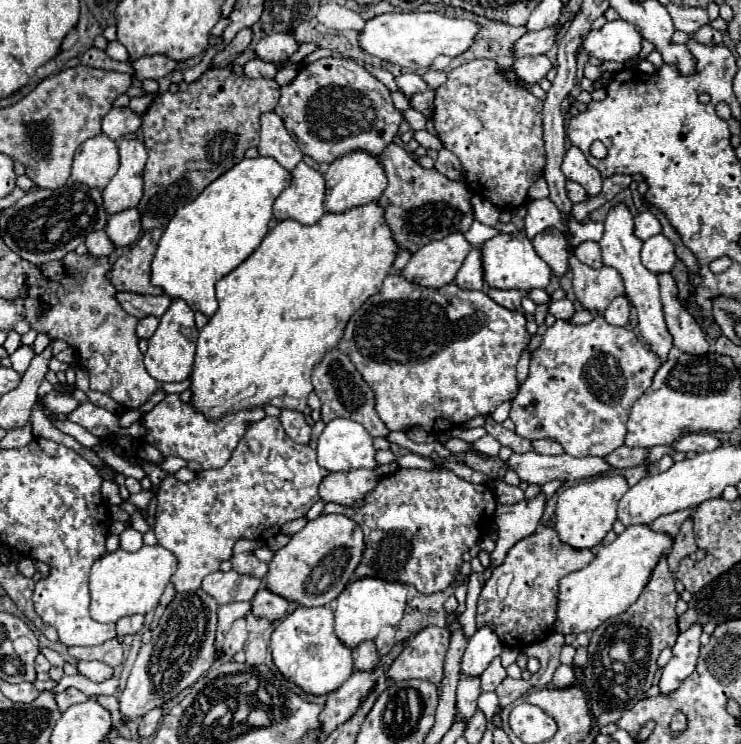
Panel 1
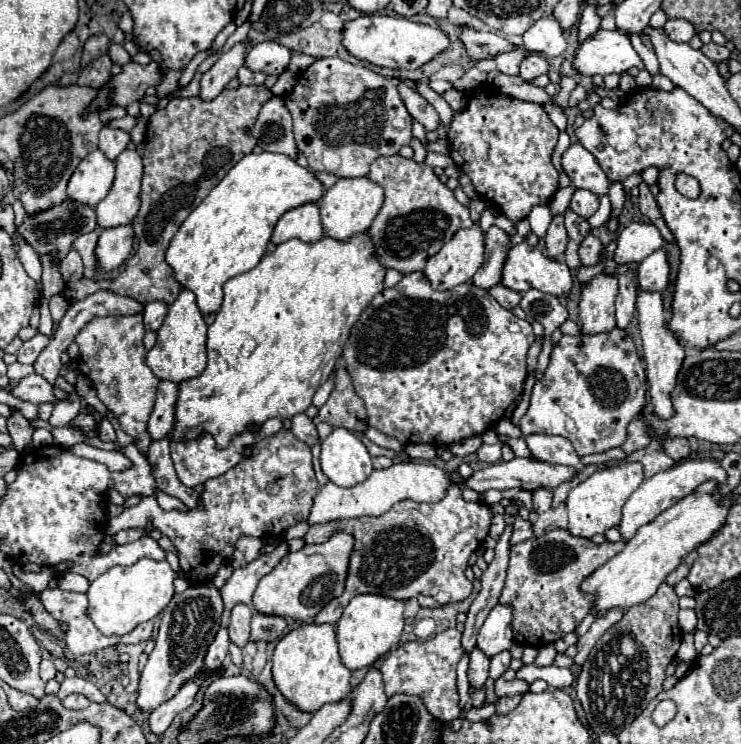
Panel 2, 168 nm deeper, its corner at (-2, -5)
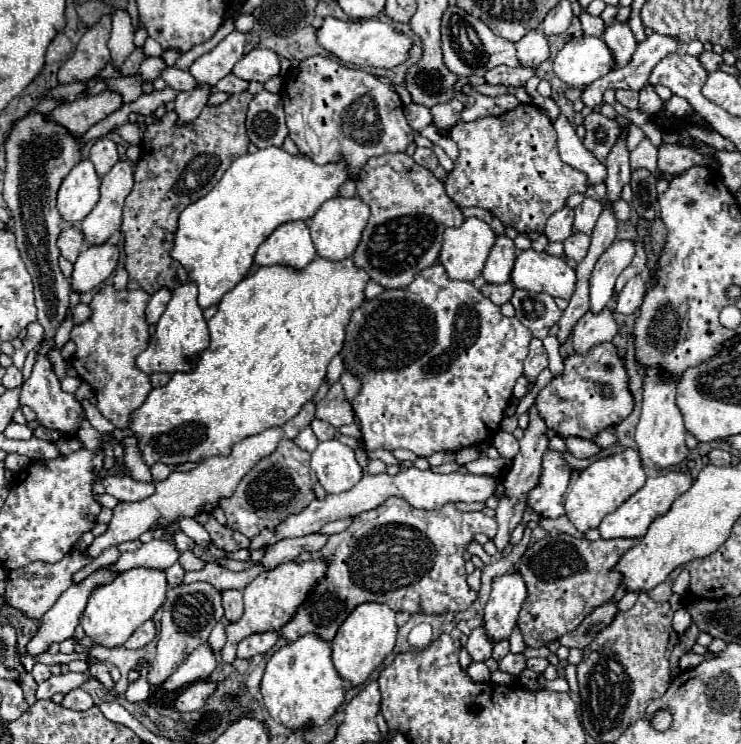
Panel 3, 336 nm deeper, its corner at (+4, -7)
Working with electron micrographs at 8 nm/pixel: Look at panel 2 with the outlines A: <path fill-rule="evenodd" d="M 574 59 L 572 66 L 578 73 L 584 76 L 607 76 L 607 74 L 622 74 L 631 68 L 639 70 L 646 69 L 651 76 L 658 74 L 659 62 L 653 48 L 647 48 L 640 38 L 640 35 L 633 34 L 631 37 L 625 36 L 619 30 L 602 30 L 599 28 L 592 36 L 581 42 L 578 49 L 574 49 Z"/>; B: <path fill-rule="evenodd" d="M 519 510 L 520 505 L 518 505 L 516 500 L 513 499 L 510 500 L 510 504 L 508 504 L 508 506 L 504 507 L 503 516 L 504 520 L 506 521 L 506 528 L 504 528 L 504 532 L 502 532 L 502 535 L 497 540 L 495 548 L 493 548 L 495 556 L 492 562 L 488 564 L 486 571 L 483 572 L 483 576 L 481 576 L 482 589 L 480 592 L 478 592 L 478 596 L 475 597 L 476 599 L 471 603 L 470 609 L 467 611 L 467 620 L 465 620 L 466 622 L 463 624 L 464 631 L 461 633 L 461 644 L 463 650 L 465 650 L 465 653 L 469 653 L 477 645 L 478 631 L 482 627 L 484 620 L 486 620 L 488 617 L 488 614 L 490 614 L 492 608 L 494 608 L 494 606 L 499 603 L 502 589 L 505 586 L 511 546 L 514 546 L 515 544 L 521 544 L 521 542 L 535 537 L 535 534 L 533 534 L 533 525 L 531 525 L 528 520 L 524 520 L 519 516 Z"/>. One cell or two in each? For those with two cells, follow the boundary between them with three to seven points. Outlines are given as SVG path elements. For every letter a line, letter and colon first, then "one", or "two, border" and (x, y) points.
A: two, border (631, 37), (631, 46), (640, 58), (644, 68)
B: two, border (518, 516), (512, 524), (509, 538), (511, 545)

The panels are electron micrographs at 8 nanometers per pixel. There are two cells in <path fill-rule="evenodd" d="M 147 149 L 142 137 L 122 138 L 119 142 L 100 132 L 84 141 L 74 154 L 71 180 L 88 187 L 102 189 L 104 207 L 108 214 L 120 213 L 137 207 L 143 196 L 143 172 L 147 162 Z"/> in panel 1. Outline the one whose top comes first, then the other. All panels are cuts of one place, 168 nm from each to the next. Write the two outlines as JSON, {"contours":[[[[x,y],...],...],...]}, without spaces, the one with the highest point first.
{"contours":[[[[100,132],[84,141],[74,154],[70,179],[104,190],[119,166],[117,142]]],[[[142,137],[122,138],[117,145],[120,166],[102,190],[104,207],[108,214],[137,207],[143,196],[143,172],[148,154]]]]}

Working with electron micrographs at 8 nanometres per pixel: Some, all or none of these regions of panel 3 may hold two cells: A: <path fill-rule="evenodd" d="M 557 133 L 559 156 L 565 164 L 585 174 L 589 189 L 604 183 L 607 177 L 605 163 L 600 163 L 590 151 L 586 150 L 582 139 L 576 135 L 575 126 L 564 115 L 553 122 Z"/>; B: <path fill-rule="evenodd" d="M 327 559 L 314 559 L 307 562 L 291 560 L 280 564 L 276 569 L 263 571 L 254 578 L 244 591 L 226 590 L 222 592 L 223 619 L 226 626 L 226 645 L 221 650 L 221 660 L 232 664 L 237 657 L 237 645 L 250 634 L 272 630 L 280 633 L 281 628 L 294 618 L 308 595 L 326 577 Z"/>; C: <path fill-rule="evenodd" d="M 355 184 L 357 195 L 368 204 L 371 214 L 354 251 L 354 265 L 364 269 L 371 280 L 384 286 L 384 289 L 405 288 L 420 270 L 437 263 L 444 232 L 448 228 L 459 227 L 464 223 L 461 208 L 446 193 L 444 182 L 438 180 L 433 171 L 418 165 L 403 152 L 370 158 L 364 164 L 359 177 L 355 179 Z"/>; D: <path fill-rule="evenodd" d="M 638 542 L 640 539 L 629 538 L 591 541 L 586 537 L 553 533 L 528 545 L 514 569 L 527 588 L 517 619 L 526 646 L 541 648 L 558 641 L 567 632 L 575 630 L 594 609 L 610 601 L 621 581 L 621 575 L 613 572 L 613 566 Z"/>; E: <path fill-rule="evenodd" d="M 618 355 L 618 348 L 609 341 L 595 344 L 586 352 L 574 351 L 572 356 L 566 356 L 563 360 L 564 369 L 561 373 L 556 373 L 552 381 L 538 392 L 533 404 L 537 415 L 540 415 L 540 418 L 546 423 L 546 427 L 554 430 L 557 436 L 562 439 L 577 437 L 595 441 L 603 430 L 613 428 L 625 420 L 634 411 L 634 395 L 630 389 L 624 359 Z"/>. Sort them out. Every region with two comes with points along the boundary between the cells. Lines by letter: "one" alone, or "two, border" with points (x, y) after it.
A: one
B: two, border (243, 591), (242, 615), (235, 622), (225, 623)
C: one
D: one
E: one

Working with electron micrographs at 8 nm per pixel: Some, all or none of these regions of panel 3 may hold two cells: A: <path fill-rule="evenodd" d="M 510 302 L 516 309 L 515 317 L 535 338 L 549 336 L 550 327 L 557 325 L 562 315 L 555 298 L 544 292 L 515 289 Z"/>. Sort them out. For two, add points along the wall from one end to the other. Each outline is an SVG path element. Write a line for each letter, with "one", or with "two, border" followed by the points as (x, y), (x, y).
A: one

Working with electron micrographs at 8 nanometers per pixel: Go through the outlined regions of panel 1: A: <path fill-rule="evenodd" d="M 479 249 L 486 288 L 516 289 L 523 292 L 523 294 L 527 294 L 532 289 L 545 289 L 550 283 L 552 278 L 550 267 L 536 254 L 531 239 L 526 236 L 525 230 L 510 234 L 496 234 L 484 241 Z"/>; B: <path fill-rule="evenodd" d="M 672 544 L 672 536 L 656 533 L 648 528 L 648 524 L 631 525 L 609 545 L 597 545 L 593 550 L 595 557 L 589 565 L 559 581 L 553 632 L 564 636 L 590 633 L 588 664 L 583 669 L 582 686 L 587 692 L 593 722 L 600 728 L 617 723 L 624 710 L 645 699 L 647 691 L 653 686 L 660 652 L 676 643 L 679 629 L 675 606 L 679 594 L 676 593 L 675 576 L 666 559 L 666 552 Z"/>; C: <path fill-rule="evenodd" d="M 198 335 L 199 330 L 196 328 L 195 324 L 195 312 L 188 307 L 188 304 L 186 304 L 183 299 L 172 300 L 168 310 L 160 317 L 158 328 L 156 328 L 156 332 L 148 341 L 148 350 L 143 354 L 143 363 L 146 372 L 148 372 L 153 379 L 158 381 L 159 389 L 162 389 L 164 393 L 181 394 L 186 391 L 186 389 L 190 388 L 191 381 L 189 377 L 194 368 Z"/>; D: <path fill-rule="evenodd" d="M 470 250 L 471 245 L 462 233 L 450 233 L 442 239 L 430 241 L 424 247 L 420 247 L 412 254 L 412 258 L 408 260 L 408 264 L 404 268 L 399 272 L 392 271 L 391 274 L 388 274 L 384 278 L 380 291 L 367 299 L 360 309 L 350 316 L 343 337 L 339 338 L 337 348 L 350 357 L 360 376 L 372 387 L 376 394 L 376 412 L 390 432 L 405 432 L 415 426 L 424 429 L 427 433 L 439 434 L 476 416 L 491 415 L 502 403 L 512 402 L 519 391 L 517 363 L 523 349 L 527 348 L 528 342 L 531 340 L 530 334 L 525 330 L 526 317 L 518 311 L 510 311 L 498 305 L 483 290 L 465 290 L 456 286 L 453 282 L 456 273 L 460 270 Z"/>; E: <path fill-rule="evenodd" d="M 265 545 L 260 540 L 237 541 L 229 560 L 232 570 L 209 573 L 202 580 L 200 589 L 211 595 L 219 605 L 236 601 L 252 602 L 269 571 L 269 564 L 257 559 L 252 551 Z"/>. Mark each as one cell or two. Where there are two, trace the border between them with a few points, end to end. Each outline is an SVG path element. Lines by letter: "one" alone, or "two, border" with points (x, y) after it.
A: one
B: two, border (665, 555), (663, 554), (655, 564), (637, 598), (620, 614), (604, 620), (590, 633)
C: two, border (188, 379), (173, 382), (159, 384)
D: two, border (398, 274), (412, 282), (431, 288), (437, 288), (453, 282)
E: two, border (232, 570), (248, 576), (263, 580)

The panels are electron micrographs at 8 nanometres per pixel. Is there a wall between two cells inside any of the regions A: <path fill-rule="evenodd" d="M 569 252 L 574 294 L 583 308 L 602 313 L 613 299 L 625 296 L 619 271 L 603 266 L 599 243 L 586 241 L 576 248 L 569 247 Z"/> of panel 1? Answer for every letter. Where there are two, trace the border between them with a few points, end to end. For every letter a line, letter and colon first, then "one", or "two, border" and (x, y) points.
A: two, border (574, 248), (572, 253), (585, 264), (594, 268), (603, 266)

